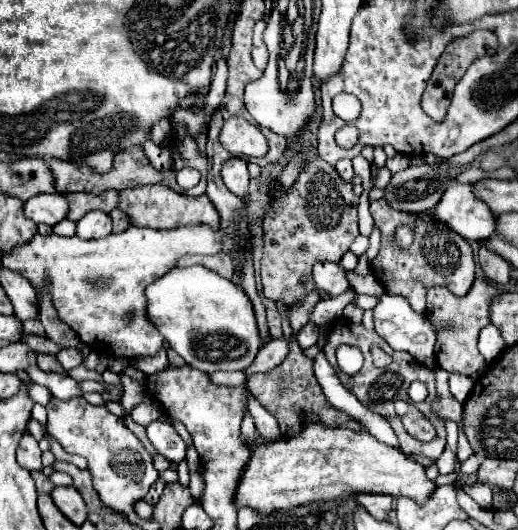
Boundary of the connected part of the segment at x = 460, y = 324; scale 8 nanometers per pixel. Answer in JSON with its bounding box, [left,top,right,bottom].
[426,278,502,376]

